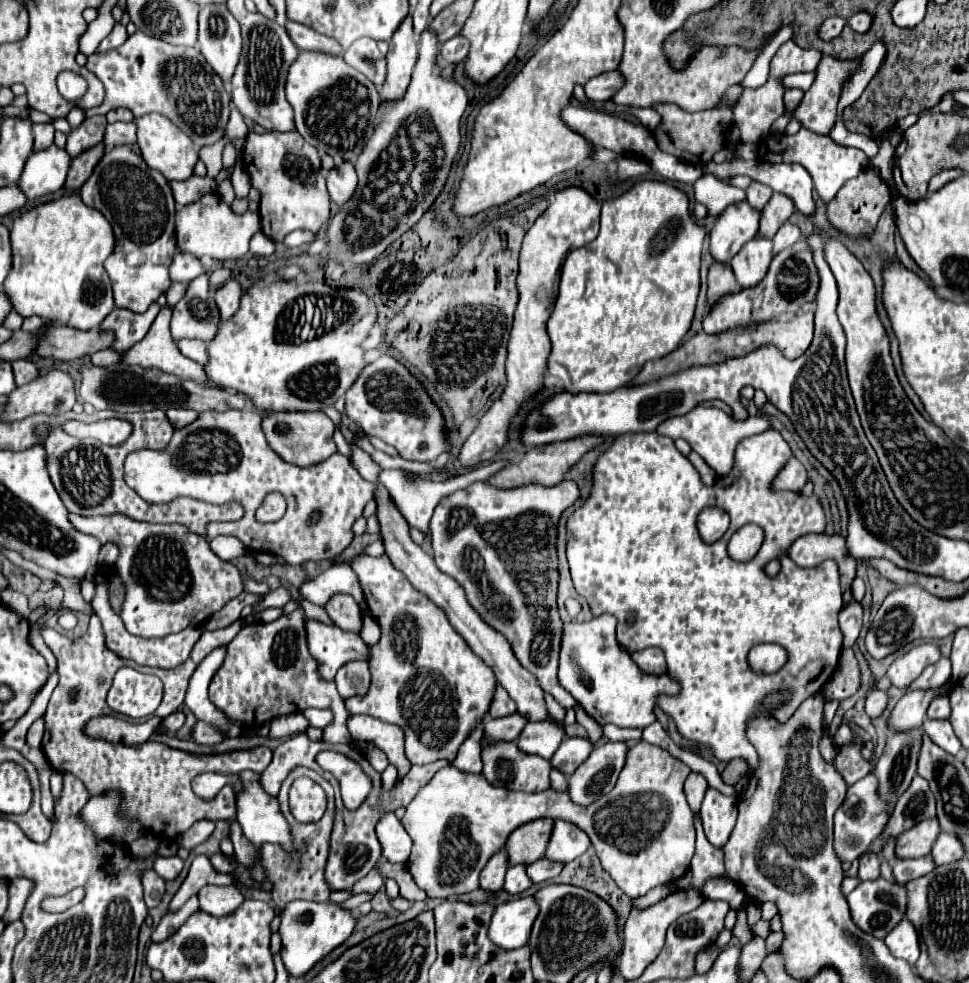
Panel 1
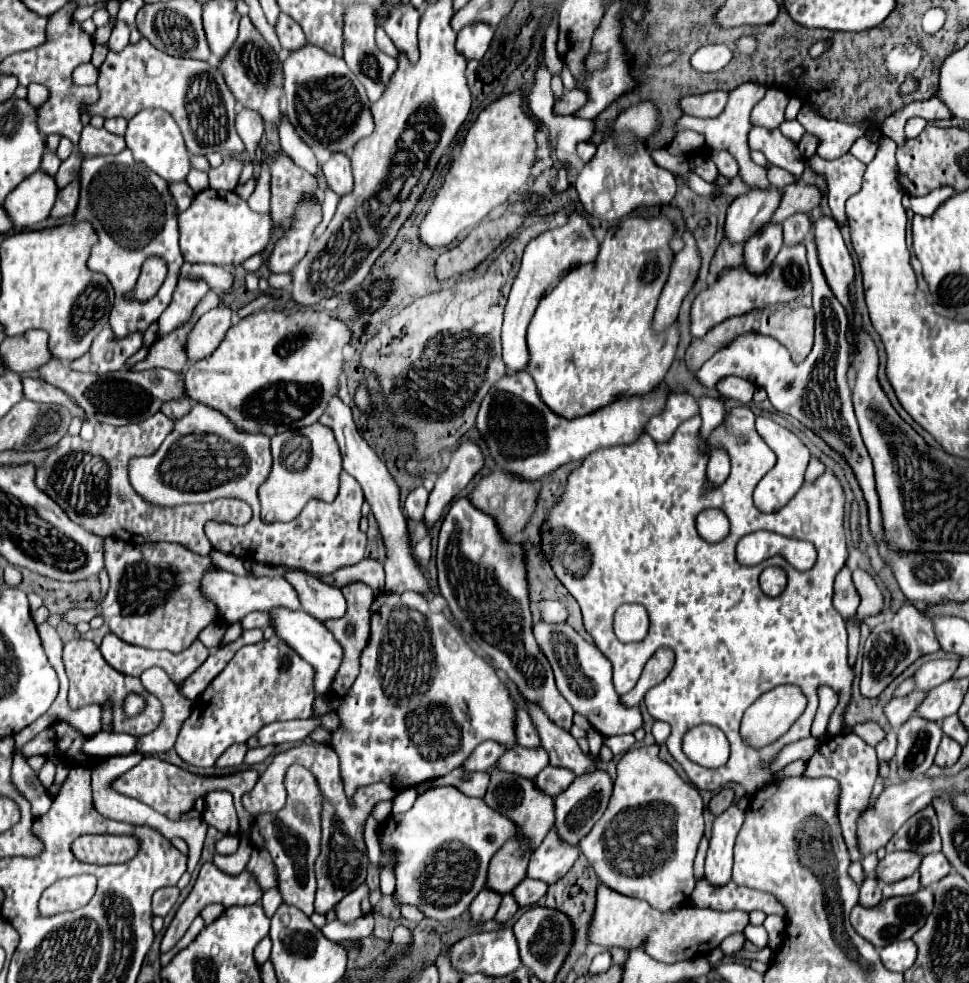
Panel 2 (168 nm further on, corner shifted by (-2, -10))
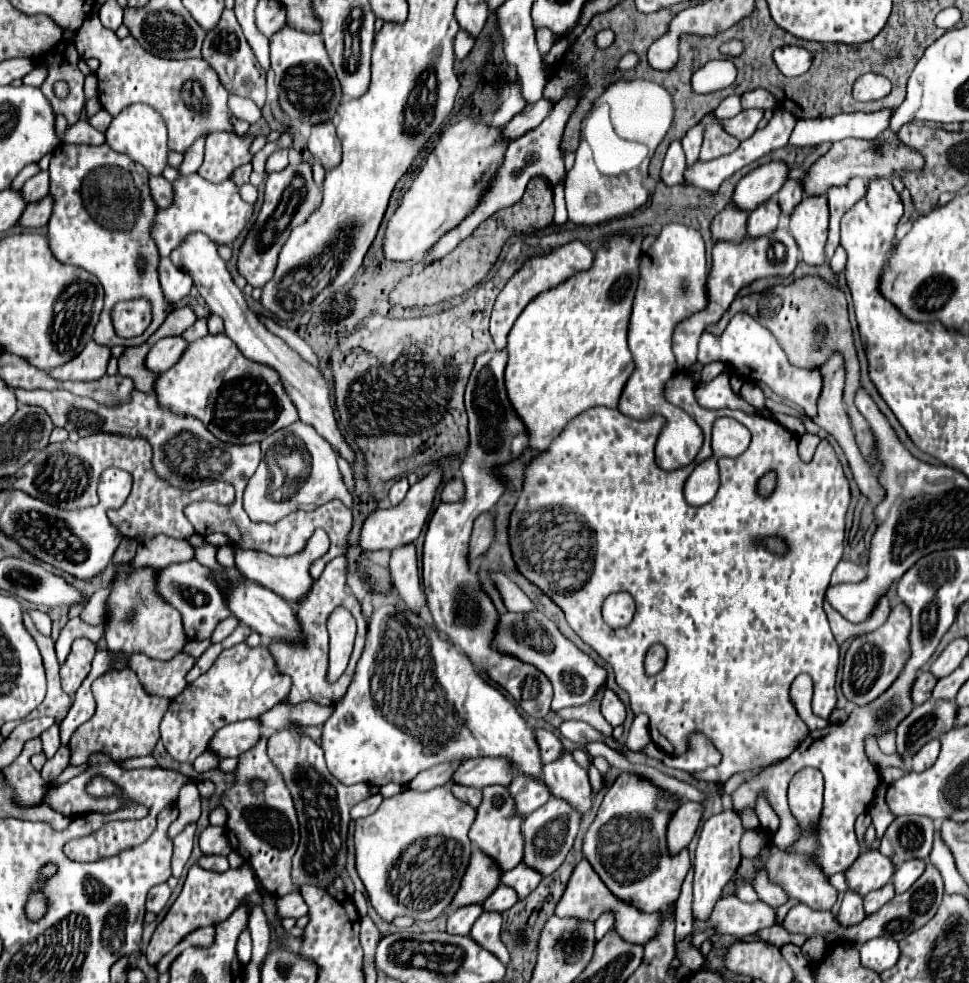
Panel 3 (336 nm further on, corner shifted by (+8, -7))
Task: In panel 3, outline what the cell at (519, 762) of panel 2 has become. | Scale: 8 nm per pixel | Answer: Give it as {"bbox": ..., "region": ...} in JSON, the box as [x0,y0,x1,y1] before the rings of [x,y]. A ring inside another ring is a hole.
{"bbox":[454,758,514,788],"region":[[[472,758],[458,768],[454,782],[472,788],[484,788],[490,784],[508,786],[514,778],[514,764],[508,758]]]}

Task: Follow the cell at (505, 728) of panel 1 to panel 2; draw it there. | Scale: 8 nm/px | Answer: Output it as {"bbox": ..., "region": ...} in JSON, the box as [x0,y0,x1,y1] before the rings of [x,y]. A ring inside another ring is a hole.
{"bbox":[462,741,504,773],"region":[[[484,741],[484,743],[480,743],[480,745],[472,751],[472,755],[462,763],[462,769],[464,769],[466,773],[488,771],[502,753],[504,753],[504,747],[502,747],[502,745],[498,745],[498,743],[494,743],[494,741]]]}

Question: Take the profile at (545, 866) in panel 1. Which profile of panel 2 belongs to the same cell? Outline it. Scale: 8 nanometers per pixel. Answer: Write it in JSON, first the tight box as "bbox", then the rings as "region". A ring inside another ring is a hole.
{"bbox":[512,879,548,907],"region":[[[524,879],[522,883],[518,883],[512,891],[512,897],[516,899],[518,907],[530,907],[534,905],[544,893],[546,893],[548,885],[544,881],[536,881],[536,879]]]}

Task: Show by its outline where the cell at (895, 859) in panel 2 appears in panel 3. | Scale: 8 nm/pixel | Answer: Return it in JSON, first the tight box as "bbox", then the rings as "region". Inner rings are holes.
{"bbox":[846,850,896,896],"region":[[[866,850],[858,860],[846,870],[846,880],[852,890],[866,896],[872,890],[882,888],[892,880],[896,866],[880,850]]]}

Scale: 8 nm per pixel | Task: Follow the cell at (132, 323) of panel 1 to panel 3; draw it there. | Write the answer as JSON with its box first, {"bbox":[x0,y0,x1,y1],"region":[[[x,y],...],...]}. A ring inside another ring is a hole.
{"bbox":[50,340,112,380],"region":[[[92,340],[70,362],[50,370],[50,376],[60,378],[60,380],[96,380],[98,376],[106,374],[110,356],[112,356],[110,348],[100,346]]]}

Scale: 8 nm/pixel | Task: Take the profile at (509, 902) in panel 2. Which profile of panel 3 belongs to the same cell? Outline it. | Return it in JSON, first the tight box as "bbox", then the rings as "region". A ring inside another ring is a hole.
{"bbox":[470,912,510,966],"region":[[[482,912],[482,916],[472,926],[470,936],[474,940],[478,940],[478,944],[482,944],[486,950],[496,952],[498,960],[504,966],[508,966],[510,964],[510,952],[500,942],[500,926],[502,926],[502,916],[498,912]]]}

